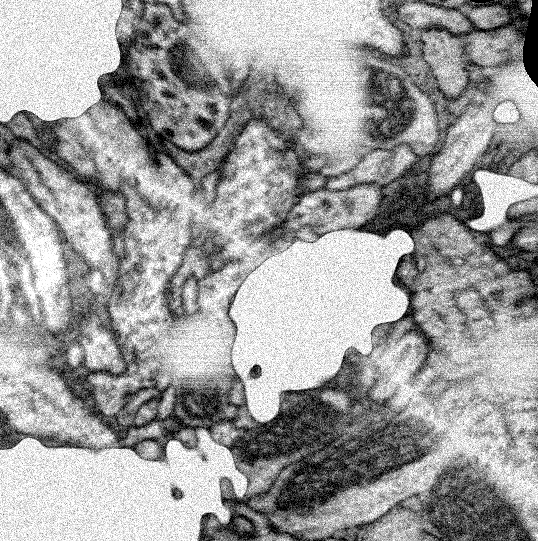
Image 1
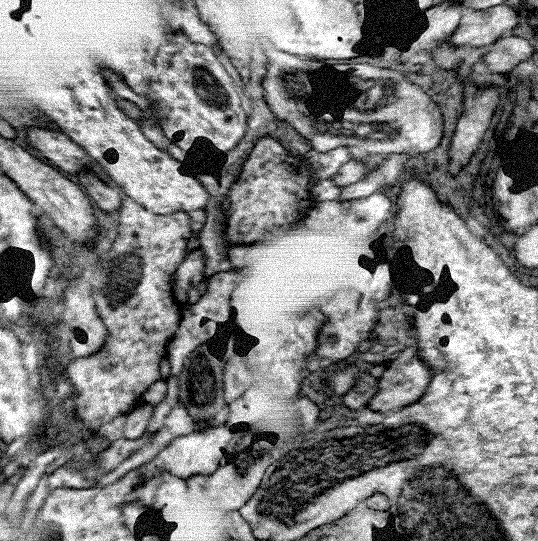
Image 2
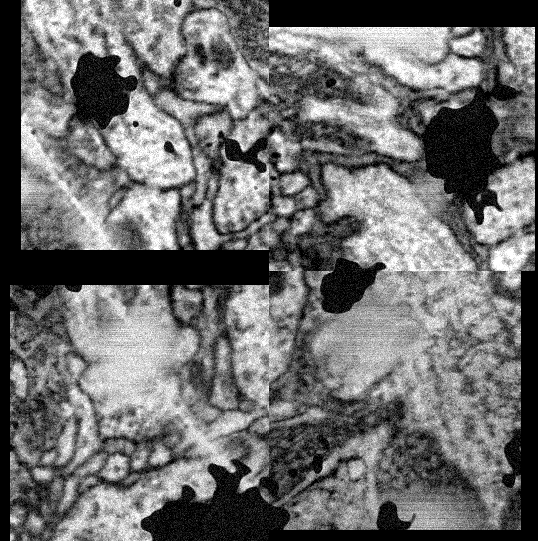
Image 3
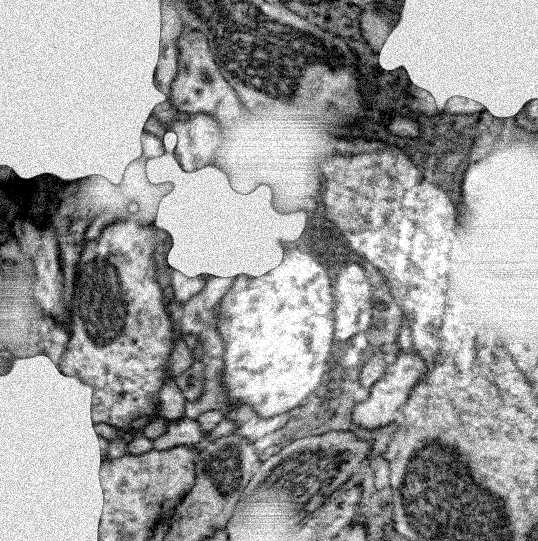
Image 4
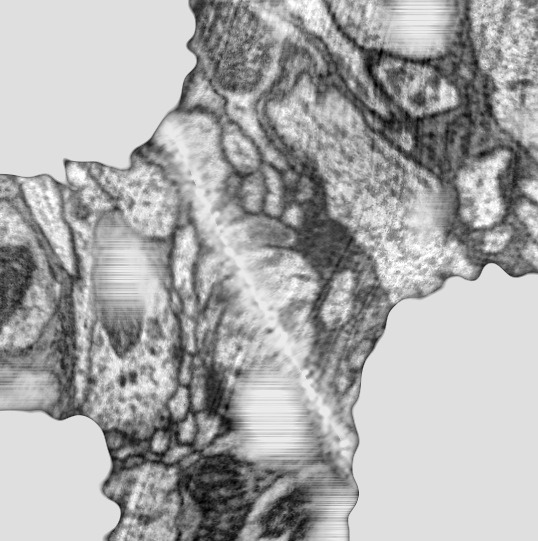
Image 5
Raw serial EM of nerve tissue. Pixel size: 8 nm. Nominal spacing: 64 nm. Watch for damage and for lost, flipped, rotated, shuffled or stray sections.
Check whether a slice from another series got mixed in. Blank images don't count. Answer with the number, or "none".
none

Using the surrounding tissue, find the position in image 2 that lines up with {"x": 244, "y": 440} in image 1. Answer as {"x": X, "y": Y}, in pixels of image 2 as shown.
{"x": 239, "y": 443}

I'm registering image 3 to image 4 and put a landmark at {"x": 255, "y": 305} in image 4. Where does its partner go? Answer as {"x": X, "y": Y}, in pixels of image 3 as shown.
{"x": 254, "y": 304}

